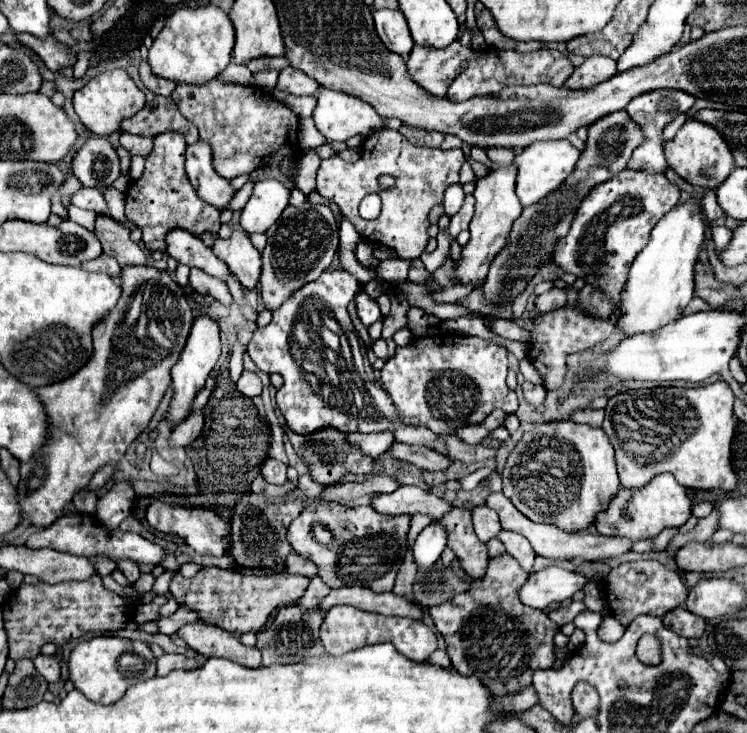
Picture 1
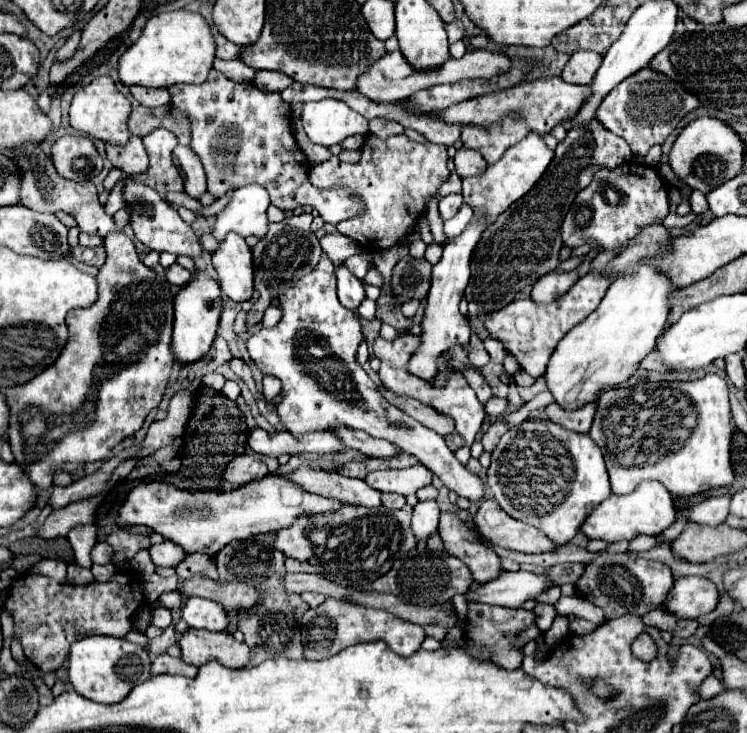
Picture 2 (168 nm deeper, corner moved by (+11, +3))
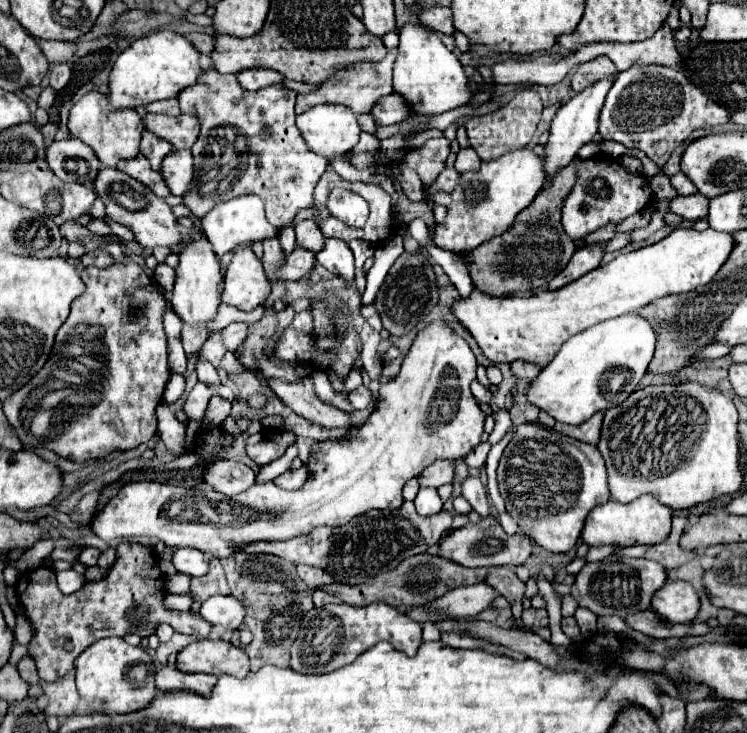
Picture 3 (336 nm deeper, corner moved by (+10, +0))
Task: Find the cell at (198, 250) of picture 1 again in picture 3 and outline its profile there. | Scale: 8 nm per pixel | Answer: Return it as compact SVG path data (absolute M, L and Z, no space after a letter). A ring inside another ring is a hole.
M101 168L97 178L93 180L93 190L97 198L101 198L105 204L105 220L127 226L143 248L157 248L157 246L175 248L181 244L181 234L177 230L177 220L171 208L165 204L163 198L153 196L153 192L145 188L145 184L133 180L121 170Z

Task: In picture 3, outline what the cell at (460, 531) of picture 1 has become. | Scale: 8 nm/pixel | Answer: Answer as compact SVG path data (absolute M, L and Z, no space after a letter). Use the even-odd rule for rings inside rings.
M495 568L495 574L487 576L487 584L493 586L501 596L507 598L507 602L511 604L513 616L517 620L517 626L521 624L521 600L525 598L525 584L515 576L515 572L511 568Z

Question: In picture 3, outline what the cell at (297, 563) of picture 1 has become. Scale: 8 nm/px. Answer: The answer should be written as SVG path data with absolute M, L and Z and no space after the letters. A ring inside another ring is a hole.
M297 564L297 572L301 576L301 580L311 588L321 588L327 584L333 584L333 576L329 572L325 572L323 568L315 568L315 566L307 566L307 564Z

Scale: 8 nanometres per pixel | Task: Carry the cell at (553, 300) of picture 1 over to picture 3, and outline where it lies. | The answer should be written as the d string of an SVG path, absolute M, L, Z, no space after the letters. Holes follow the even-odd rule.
M605 242L599 244L585 244L581 248L577 248L577 252L573 254L573 258L569 260L569 264L565 266L565 270L561 270L551 282L549 282L549 290L557 290L567 286L569 282L581 278L583 274L595 270L601 264L603 258L603 250L605 250Z

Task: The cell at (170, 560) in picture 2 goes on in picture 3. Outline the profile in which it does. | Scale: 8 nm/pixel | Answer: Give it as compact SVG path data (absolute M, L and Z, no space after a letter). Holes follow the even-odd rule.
M177 548L173 554L173 564L177 572L183 572L187 576L203 576L209 572L207 556L195 548Z

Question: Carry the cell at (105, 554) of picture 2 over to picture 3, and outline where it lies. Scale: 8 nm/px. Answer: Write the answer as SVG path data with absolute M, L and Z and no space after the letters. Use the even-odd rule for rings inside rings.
M83 548L81 554L79 554L79 562L85 564L85 566L95 566L99 554L101 554L101 552L99 552L97 548Z

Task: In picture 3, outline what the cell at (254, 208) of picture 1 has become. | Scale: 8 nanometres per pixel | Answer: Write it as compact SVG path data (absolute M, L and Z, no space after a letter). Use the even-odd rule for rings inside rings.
M239 196L233 200L227 200L223 204L217 204L203 220L203 232L209 238L209 242L213 244L213 250L217 256L227 254L233 246L237 244L251 244L257 240L267 240L267 238L277 238L277 230L267 222L265 218L265 210L261 200L257 200L257 196Z

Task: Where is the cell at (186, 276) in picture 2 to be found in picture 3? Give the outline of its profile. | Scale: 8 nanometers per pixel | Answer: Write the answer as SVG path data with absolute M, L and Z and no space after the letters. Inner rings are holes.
M159 264L155 268L155 280L159 286L165 288L165 292L171 292L173 290L173 280L175 280L175 270L167 264Z

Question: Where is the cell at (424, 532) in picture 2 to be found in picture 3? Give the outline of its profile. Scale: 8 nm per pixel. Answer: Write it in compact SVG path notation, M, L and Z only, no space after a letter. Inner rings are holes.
M419 488L417 496L415 496L415 508L421 516L433 516L433 514L441 512L443 502L437 494L437 488Z

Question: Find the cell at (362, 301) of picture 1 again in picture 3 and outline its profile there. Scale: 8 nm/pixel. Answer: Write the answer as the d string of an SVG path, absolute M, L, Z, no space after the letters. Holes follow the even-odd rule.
M325 238L323 250L317 254L317 262L331 272L337 272L347 284L353 282L353 252L349 244L339 238Z

